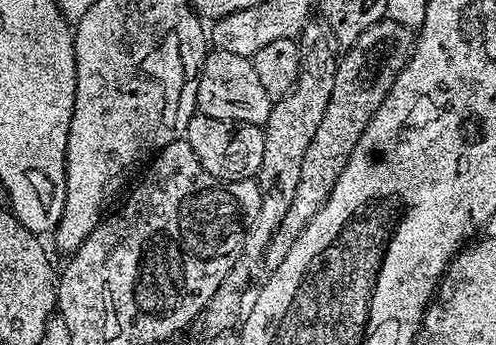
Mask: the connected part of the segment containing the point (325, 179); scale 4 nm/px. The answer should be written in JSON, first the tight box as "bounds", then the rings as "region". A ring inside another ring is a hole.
{"bounds":[264,17,411,268],"region":[[[387,17],[369,27],[354,46],[339,58],[336,85],[332,85],[328,109],[324,109],[324,118],[320,120],[320,126],[304,152],[304,165],[300,165],[300,185],[296,187],[296,197],[292,197],[292,205],[288,207],[284,221],[266,247],[264,263],[267,268],[278,267],[280,261],[288,257],[288,249],[292,249],[296,237],[300,237],[300,233],[310,223],[310,218],[322,208],[324,201],[330,196],[332,185],[340,177],[356,141],[364,133],[366,122],[373,117],[374,111],[384,101],[386,92],[394,84],[396,63],[394,67],[390,50],[393,47],[409,48],[411,43],[411,28],[394,23]]]}

